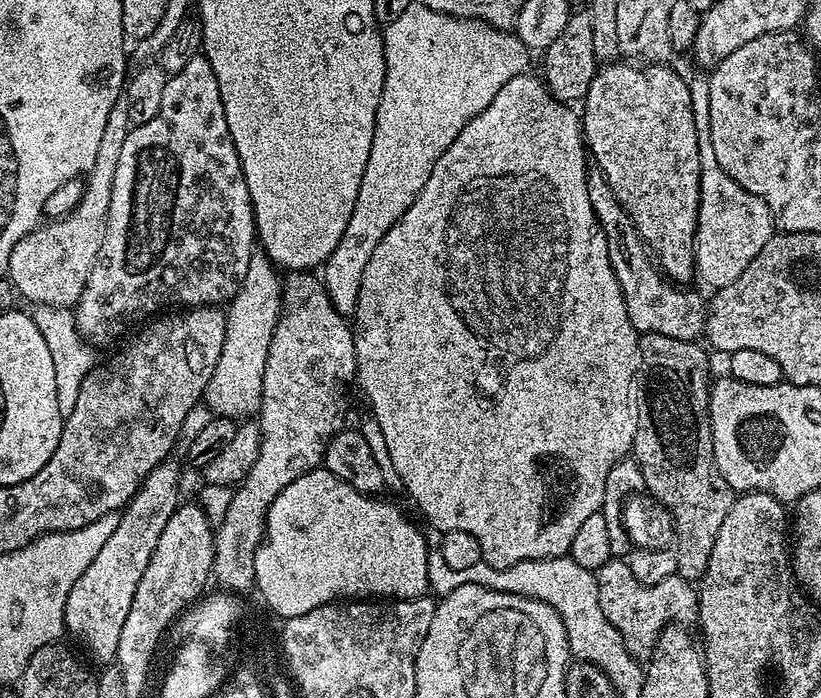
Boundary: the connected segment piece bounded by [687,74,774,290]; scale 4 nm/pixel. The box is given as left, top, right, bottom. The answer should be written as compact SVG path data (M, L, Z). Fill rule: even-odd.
M708 76L687 77L688 89L692 95L692 113L694 114L694 126L698 134L698 154L700 155L700 205L696 215L696 272L706 283L709 289L715 290L734 282L754 262L758 250L766 246L766 242L774 235L774 221L772 211L754 194L742 190L722 166L718 166L718 158L714 158L714 146L710 142L710 98L708 97Z

